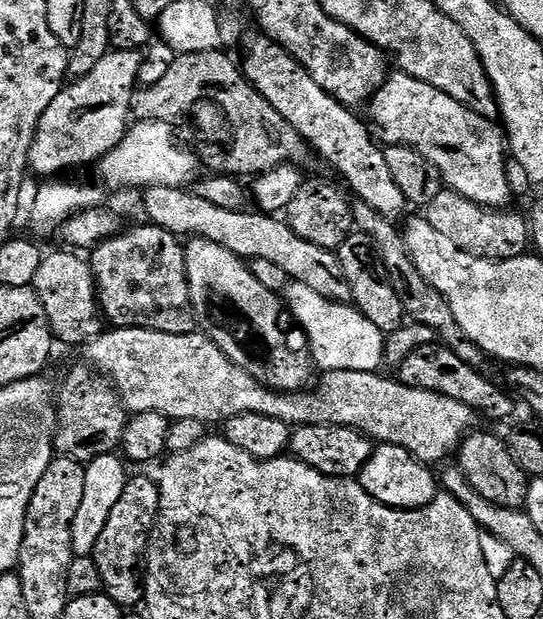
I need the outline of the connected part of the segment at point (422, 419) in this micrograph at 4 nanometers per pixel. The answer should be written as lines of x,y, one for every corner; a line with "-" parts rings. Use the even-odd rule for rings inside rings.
117,326
114,327
112,330
105,330
101,333
100,336
95,337
93,340
89,341
87,344
87,347
84,349
85,356
90,365
96,371
106,375
109,377
110,380
113,381
113,387
116,388
118,396
120,396
122,403
125,405
126,409
130,413
136,414
138,412
154,412
155,414
163,414
166,416
169,421
175,421
175,420
182,420
183,418
195,418
199,422
203,422
207,426
213,426
213,424
220,425
222,422
229,420
232,418
232,416
238,416
239,414
267,414
269,418
279,418
283,422
287,422
290,426
300,426
302,424
334,424
335,426
351,426
355,430
359,430
363,434
367,434
371,439
373,439
378,445
380,444
394,444
395,446
403,446
403,450
407,450
412,456
414,456
415,459
423,461
424,464
430,465
430,466
437,466
440,465
442,462
440,460
445,460
448,458
449,455
456,453
458,449
460,449
461,442
462,440
465,439
466,436
469,435
470,432
474,431
475,425
473,424
476,422
476,420
479,420
478,413
474,412
472,406
469,404
465,403
464,400
456,400
455,398
447,398
443,394
439,394
438,392
432,392
431,390
423,390
422,388
412,388
411,386
407,386
406,384
401,383
400,379
393,378
393,380
388,380
387,377
381,376
382,374
378,374
377,372
360,372
359,370
339,370
338,372
325,372
324,375
322,375
322,380
321,380
321,389
318,390
317,393
312,396
312,391
305,390
305,391
299,391
299,392
276,392
273,388
268,388
267,386
263,386
256,380
255,378
251,378
251,374
247,374
247,370
243,370
239,366
235,364
235,362
231,362
227,358
227,354
223,354
223,350
219,350
219,346
215,346
215,342
213,339
211,339
209,336
205,335
204,332
198,330
196,332
192,332
191,334
163,334
162,332
156,332
155,330
147,330
146,328
126,328
124,326

